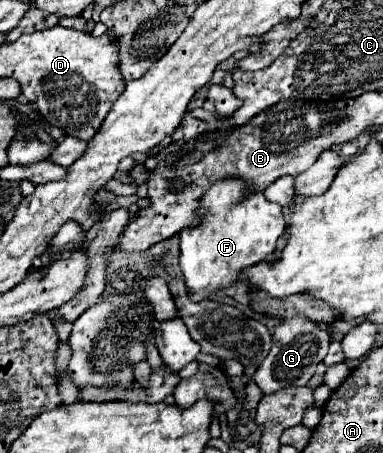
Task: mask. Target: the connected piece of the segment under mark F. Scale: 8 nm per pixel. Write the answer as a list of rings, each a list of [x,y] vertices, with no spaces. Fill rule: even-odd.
[[[223,179],[207,189],[201,201],[203,221],[197,227],[183,229],[179,233],[181,241],[181,271],[185,277],[187,295],[191,299],[203,301],[211,297],[211,291],[231,287],[239,281],[243,269],[265,261],[273,251],[275,243],[285,231],[285,221],[281,207],[269,203],[265,195],[249,193],[247,185],[239,179]],[[231,199],[245,199],[231,203]]]

